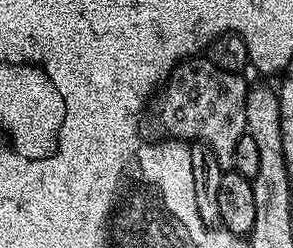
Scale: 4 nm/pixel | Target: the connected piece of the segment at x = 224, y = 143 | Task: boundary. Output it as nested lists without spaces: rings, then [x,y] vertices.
[[[191,56],[188,57],[186,60],[179,63],[178,66],[176,66],[175,70],[172,72],[171,75],[168,76],[167,81],[163,83],[161,89],[158,91],[157,94],[157,102],[159,98],[159,122],[161,125],[163,125],[163,130],[165,133],[164,135],[167,136],[175,136],[178,134],[175,134],[179,130],[179,126],[183,126],[183,134],[182,137],[187,140],[195,140],[191,138],[195,138],[200,134],[202,141],[207,144],[213,144],[213,149],[215,152],[215,155],[217,156],[217,160],[222,164],[223,167],[227,168],[231,166],[231,153],[235,151],[235,145],[237,144],[237,140],[241,140],[241,136],[243,134],[247,133],[246,128],[246,118],[245,118],[245,104],[246,104],[246,96],[247,91],[249,89],[249,82],[246,82],[245,79],[242,78],[239,74],[234,74],[231,70],[222,70],[221,67],[219,67],[220,63],[218,61],[212,60],[211,58],[207,56]]]

